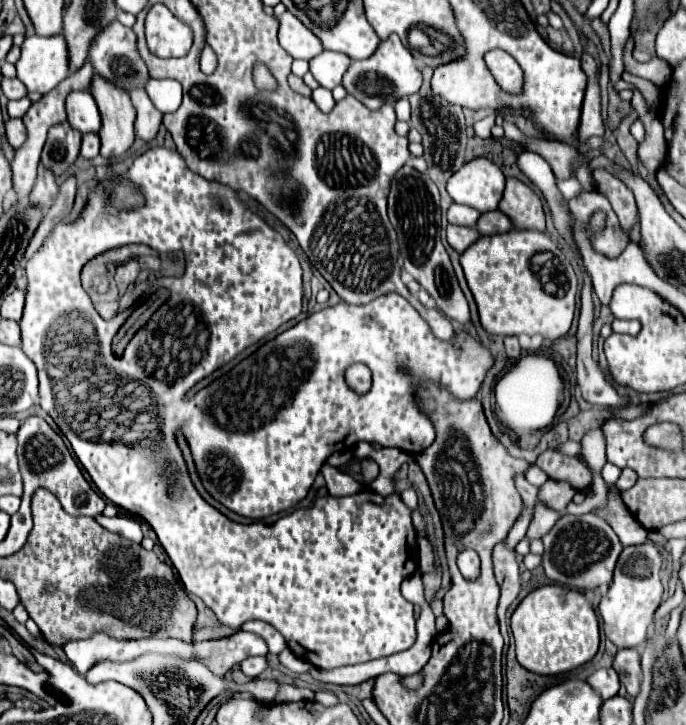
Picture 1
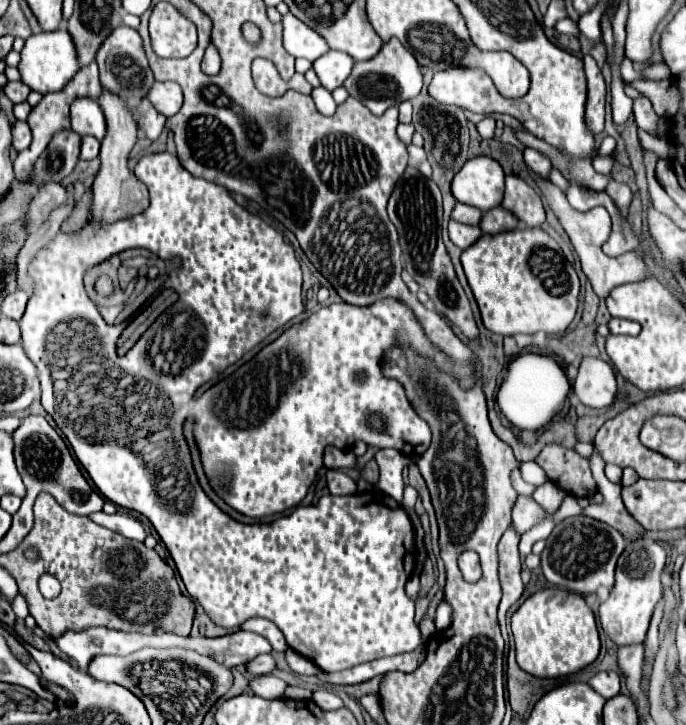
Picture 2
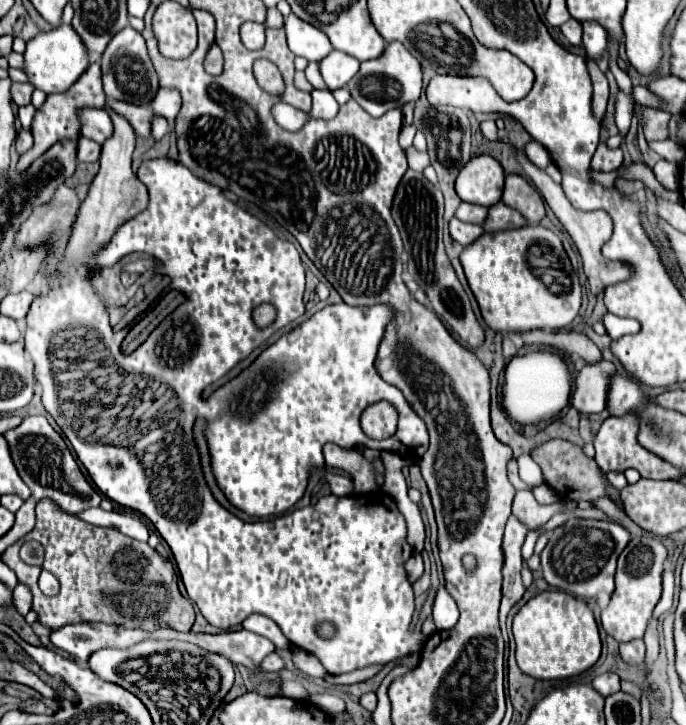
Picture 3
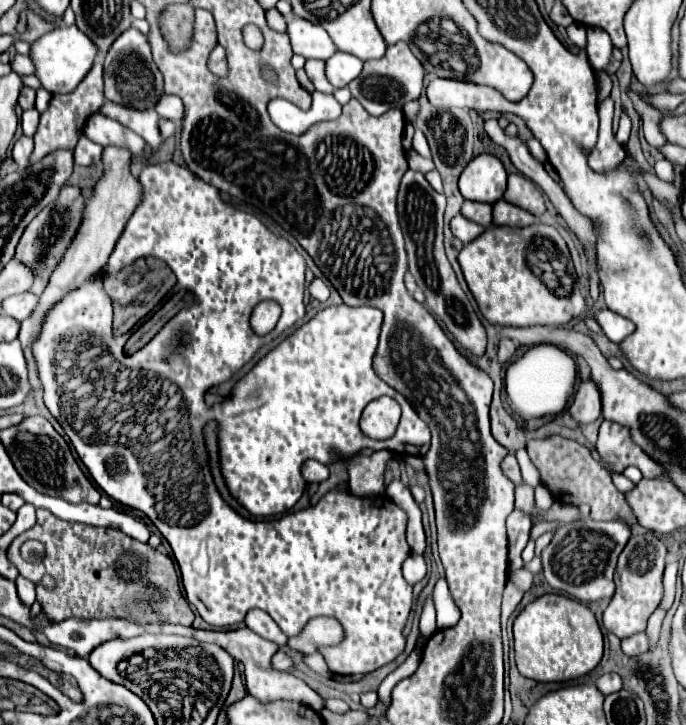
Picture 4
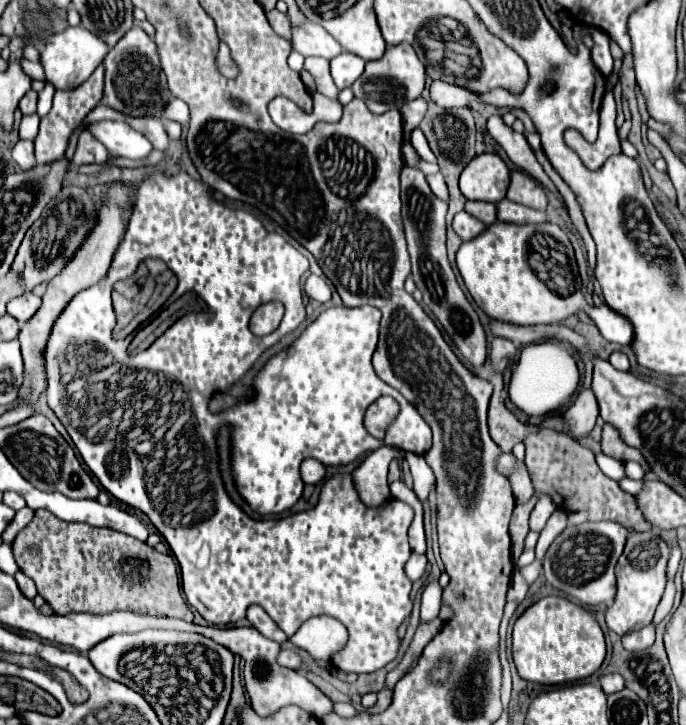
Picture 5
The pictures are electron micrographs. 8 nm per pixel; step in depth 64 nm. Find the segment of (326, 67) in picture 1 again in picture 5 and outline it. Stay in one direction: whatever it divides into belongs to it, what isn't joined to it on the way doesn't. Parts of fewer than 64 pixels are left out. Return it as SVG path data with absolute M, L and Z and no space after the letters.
M342 52L340 56L330 60L330 76L340 90L350 88L354 80L360 78L362 72L364 72L364 60L356 54Z

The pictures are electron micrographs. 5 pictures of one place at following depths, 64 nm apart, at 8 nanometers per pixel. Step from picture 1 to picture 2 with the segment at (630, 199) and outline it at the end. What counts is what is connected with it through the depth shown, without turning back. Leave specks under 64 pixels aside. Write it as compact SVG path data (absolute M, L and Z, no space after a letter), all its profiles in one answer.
M610 180L604 192L614 200L614 204L620 210L620 214L626 218L628 216L628 210L630 210L630 204L632 204L632 198L634 198L634 192L626 184L616 182L616 180Z

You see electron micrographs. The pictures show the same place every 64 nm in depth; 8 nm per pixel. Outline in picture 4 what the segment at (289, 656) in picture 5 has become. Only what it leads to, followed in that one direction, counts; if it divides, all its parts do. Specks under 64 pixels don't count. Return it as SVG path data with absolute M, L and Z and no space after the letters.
M278 650L278 652L272 656L272 668L274 668L274 670L282 670L282 672L290 672L290 670L292 670L292 660L290 660L282 650Z

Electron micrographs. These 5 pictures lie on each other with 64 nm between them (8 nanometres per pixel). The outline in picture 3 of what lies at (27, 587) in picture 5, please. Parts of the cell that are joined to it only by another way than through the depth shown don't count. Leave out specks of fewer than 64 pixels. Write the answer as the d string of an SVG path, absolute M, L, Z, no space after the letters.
M18 584L14 588L14 592L12 592L12 604L14 604L16 612L22 614L22 616L26 616L30 612L30 606L32 606L32 600L30 600L32 596L28 592L30 590L26 586L22 586L22 584Z

